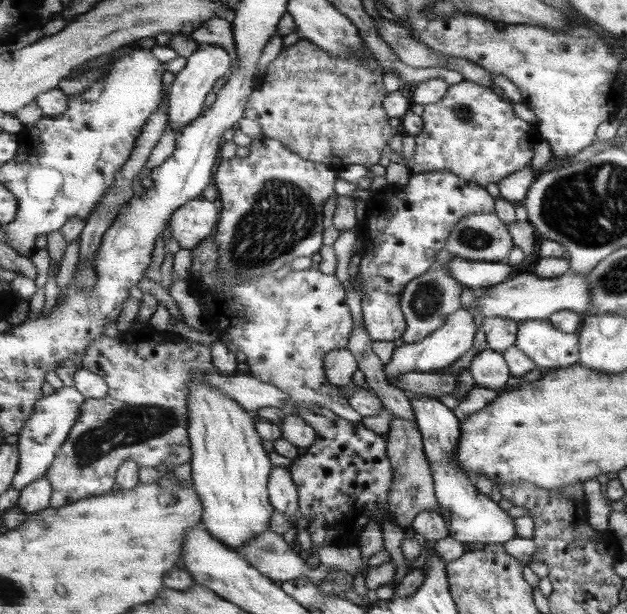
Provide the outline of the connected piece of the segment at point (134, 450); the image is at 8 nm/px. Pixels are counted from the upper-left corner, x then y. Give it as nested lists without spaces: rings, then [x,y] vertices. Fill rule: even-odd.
[[[129,331],[120,332],[117,337],[103,337],[90,343],[81,367],[89,371],[100,373],[108,383],[109,391],[103,399],[92,400],[86,398],[81,408],[79,421],[73,426],[69,439],[55,457],[55,461],[49,467],[47,479],[51,482],[53,493],[50,501],[52,508],[60,508],[71,505],[76,501],[102,496],[113,489],[116,481],[116,473],[121,464],[128,459],[133,459],[141,467],[157,467],[159,463],[178,465],[192,460],[194,451],[189,441],[190,435],[190,383],[192,381],[204,381],[212,387],[220,389],[225,395],[232,397],[243,409],[251,414],[258,413],[264,407],[283,408],[288,400],[288,395],[283,389],[275,387],[272,383],[261,381],[249,373],[238,373],[236,376],[223,375],[215,367],[212,361],[212,348],[205,343],[191,342],[184,339],[175,341],[167,339],[159,333],[147,333],[137,331],[133,349],[131,349],[131,335]]]

